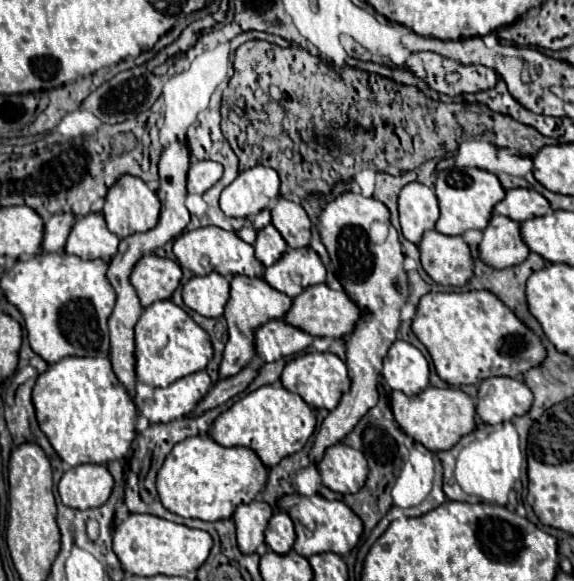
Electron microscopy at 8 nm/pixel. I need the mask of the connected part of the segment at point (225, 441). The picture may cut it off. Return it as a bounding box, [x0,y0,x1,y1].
[211,386,315,468]

